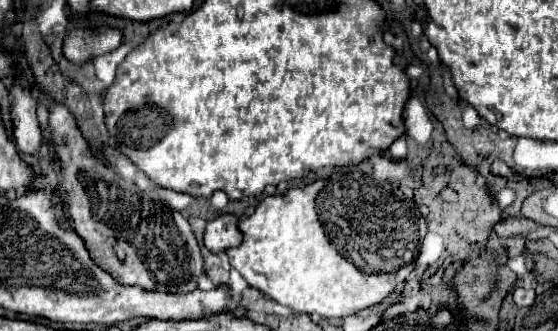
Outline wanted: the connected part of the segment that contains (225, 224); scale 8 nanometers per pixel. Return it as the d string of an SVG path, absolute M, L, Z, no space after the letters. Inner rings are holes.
M220 215L214 221L206 223L204 229L204 245L212 253L220 253L242 241L242 233L236 227L236 217Z

